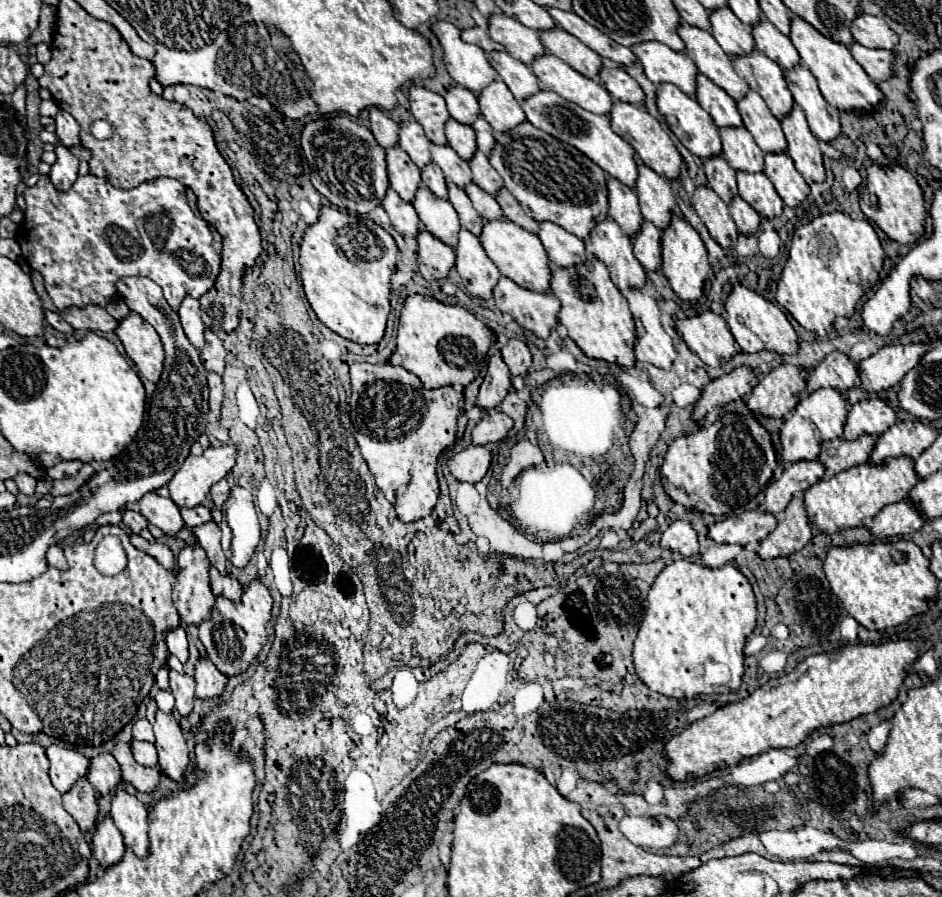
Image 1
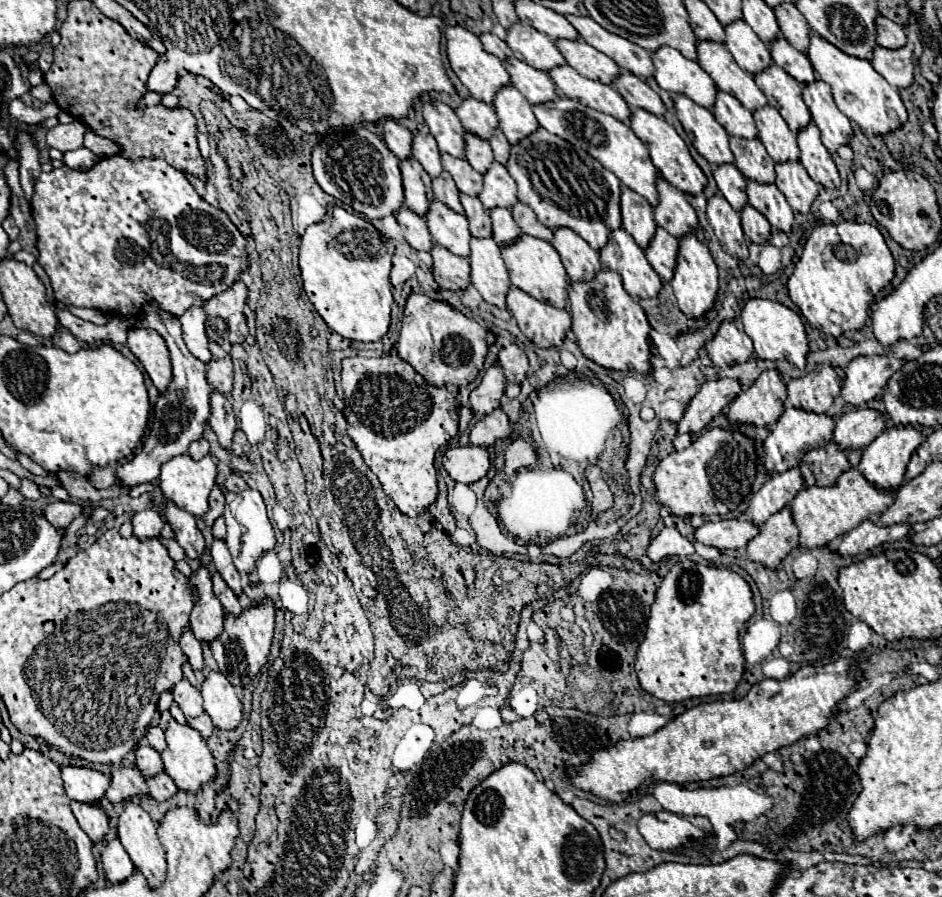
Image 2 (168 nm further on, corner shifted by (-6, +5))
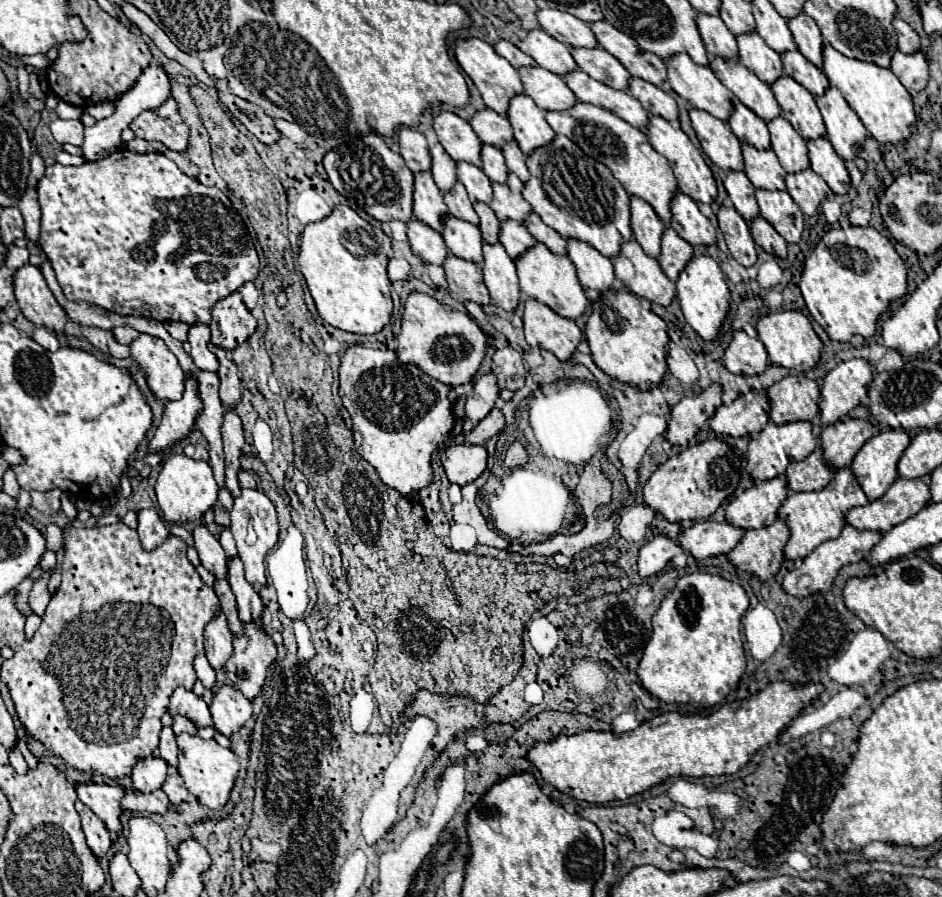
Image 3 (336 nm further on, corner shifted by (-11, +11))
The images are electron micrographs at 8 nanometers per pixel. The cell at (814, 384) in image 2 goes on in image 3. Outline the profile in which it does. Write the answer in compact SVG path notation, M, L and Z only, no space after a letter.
M804 375L784 377L782 381L766 389L772 423L792 423L792 421L818 421L818 391L820 385Z

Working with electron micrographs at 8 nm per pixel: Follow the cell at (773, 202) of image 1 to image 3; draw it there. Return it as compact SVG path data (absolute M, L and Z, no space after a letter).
M756 191L760 215L786 239L798 243L804 231L804 215L788 191Z

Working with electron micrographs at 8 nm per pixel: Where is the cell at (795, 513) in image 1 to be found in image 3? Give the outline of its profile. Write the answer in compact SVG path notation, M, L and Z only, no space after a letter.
M776 519L770 527L744 531L738 545L726 555L728 561L760 581L772 579L782 561L784 561L784 545L790 537L790 531L782 519Z

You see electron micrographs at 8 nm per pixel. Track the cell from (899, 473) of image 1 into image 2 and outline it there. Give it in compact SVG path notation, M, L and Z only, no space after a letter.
M849 469L839 475L837 483L831 487L803 487L793 503L793 519L799 527L799 537L803 547L821 547L831 543L835 537L855 529L861 521L865 521L869 515L881 515L885 509L895 501L897 489L879 489L873 483L869 483L859 469Z

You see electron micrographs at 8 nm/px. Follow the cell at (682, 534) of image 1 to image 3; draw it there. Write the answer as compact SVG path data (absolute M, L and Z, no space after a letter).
M658 535L652 541L646 541L638 551L638 575L642 579L652 577L664 569L664 565L678 553L684 553L676 541L668 539L666 535Z

